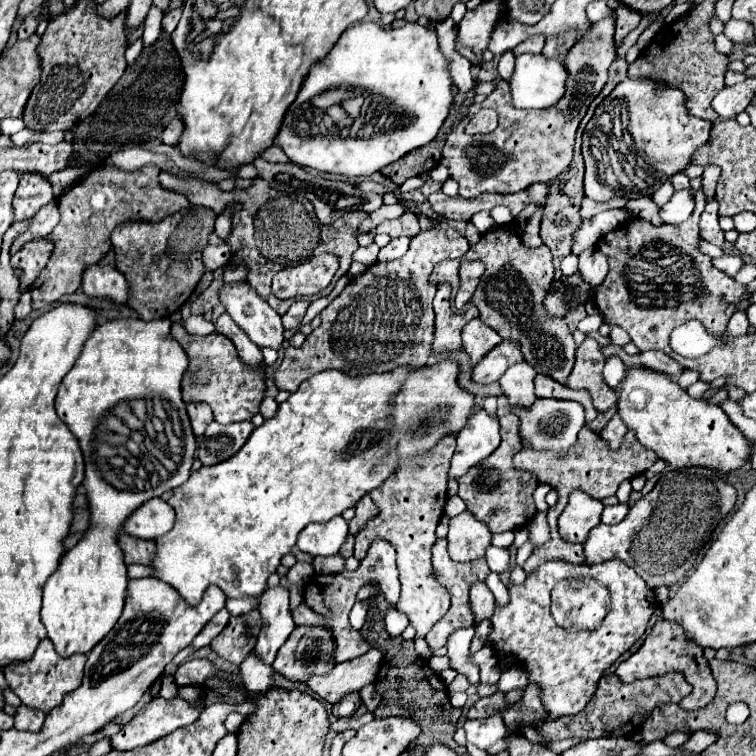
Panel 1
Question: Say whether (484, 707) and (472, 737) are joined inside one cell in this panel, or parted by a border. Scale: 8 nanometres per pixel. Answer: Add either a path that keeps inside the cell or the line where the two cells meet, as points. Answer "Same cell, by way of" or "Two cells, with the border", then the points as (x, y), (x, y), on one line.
Two cells, with the border (467, 719), (487, 718), (492, 714), (497, 714), (502, 709)

